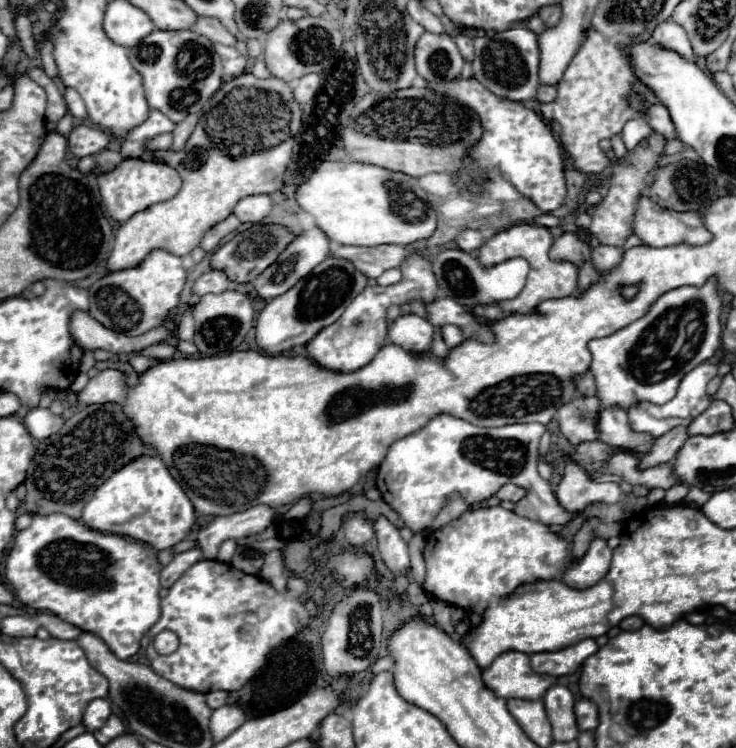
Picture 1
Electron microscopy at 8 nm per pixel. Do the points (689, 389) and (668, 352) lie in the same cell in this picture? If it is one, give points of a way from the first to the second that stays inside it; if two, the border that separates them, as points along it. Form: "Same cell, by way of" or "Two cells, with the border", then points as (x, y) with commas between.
Two cells, with the border (627, 410), (640, 402), (651, 402), (655, 405), (668, 403), (677, 394), (683, 377), (689, 371), (693, 371), (701, 363), (713, 361)

